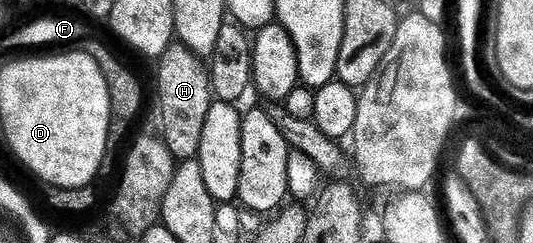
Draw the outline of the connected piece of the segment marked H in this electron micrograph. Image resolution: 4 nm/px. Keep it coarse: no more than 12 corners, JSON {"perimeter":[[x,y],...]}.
{"perimeter":[[182,46],[159,64],[161,139],[198,157],[211,78]]}

